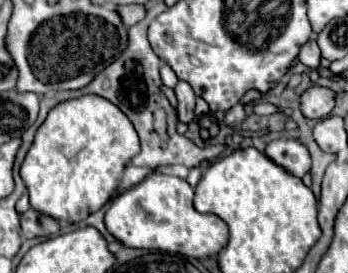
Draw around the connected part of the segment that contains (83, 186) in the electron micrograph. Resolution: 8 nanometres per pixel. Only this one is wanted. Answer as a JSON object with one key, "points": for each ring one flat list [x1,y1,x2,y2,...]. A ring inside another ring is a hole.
{"points":[[87,94,59,102,39,126,21,164,31,208,61,222,81,222,107,204,117,190,127,162,139,152,139,136,131,120,103,96]]}

